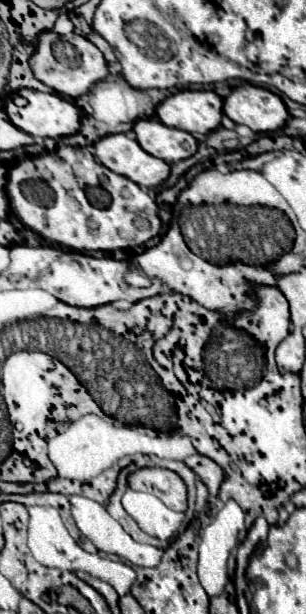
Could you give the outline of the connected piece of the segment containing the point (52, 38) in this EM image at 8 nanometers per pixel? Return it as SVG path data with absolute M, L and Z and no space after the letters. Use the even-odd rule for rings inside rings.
M41 32L37 36L37 44L35 44L35 52L29 58L33 76L43 82L45 86L53 88L57 94L61 96L71 96L77 98L81 94L85 94L95 82L103 80L107 76L107 62L103 58L103 54L97 50L97 46L93 42L89 42L83 36L73 36L73 38L61 38L55 32ZM53 44L55 44L55 58L53 58Z

